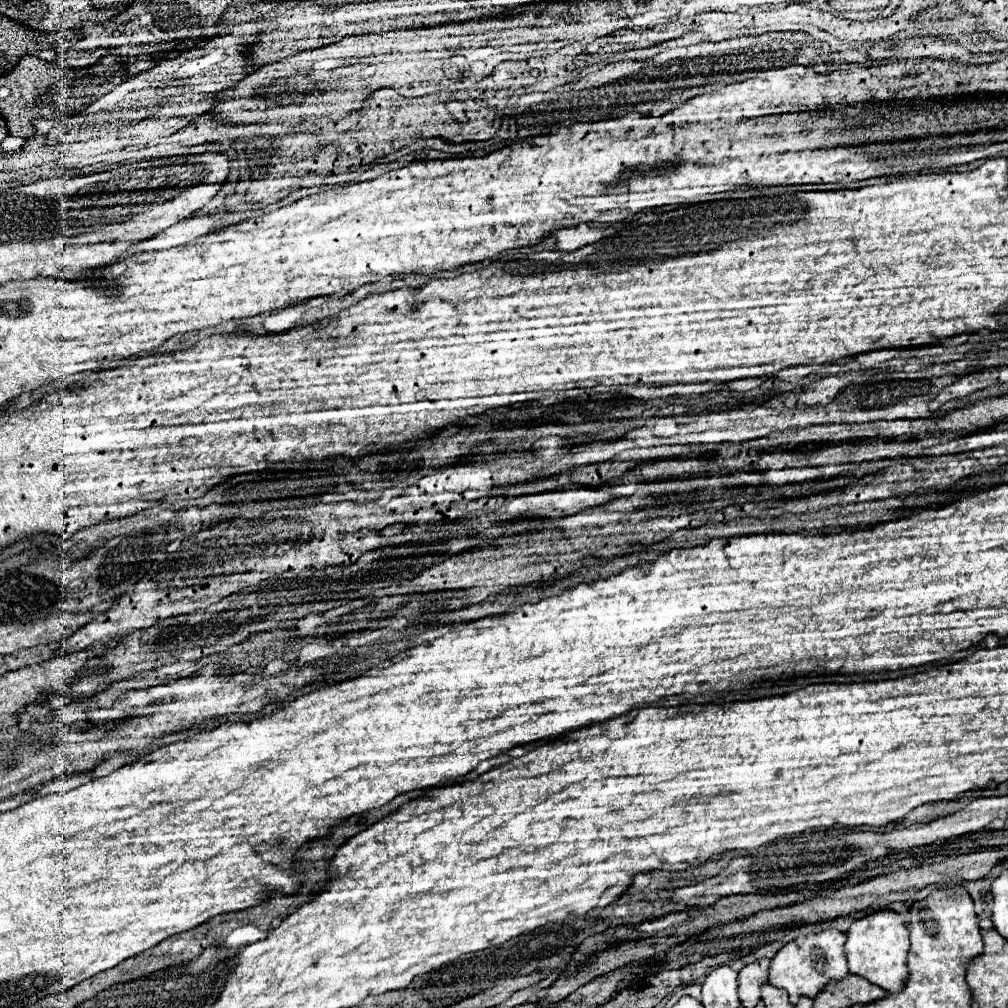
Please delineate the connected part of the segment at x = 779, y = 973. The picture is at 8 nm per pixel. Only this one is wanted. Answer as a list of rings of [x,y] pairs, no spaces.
[[[827,928],[819,934],[803,936],[795,942],[789,942],[771,960],[769,966],[771,982],[775,984],[775,988],[783,988],[789,994],[789,1002],[793,1006],[801,996],[815,998],[829,982],[841,982],[841,978],[849,976],[847,958],[843,954],[843,942],[845,942],[845,934],[835,928]]]

